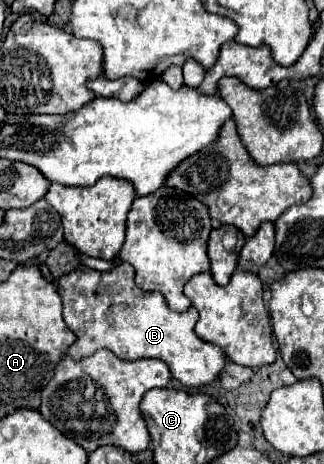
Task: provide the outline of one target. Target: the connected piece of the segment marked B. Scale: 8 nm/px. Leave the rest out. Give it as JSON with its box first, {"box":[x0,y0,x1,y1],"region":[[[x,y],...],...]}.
{"box":[57,262,225,388],"region":[[[123,262],[107,272],[79,266],[57,280],[57,292],[63,300],[63,318],[77,336],[69,346],[67,356],[81,360],[105,348],[121,360],[157,358],[169,366],[175,380],[189,388],[211,384],[225,366],[225,354],[195,334],[195,308],[181,314],[173,312],[167,308],[165,298],[159,292],[137,288],[133,278],[133,266]]]}

